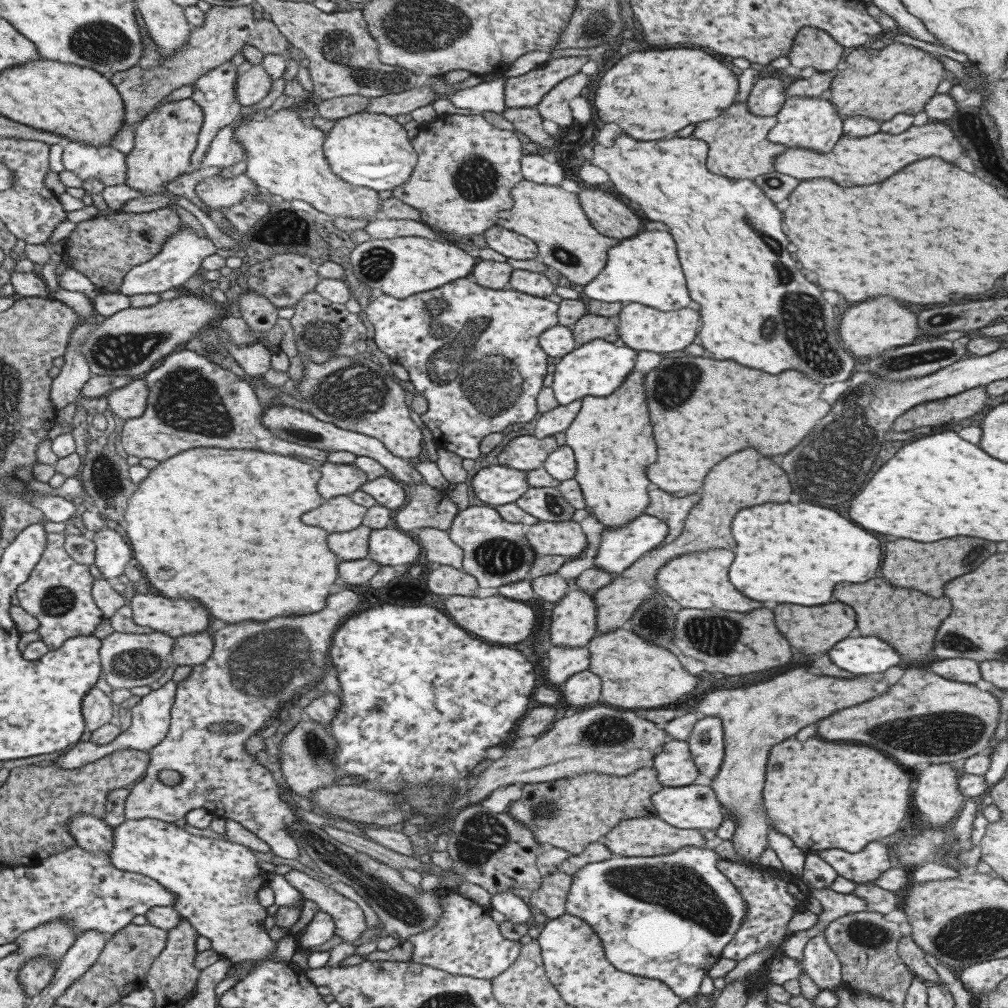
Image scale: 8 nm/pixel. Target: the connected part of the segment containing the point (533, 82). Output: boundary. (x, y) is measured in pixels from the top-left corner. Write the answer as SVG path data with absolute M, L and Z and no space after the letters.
M569 56L549 59L545 64L517 77L505 79L505 107L534 107L558 82L579 72L591 57Z

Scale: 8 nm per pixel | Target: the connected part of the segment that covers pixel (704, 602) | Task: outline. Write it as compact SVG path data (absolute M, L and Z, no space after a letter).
M725 548L675 555L657 569L655 581L661 590L682 608L699 610L719 608L719 610L729 610L729 612L747 612L747 610L761 608L759 602L745 598L729 584L727 568L729 568L731 560L733 560L733 552L725 550Z

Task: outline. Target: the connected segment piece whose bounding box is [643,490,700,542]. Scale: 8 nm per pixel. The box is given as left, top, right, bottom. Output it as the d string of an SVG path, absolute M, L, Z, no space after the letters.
M649 490L648 497L649 504L643 509L643 514L659 518L663 524L667 524L665 542L671 542L679 536L689 509L700 499L695 493L677 498L663 490Z

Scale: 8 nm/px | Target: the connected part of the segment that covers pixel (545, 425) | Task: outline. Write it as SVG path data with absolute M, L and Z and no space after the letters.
M574 400L566 405L557 405L555 408L542 412L541 416L535 420L533 436L535 438L551 437L557 432L564 432L569 424L575 419L577 411L580 409L580 400Z

